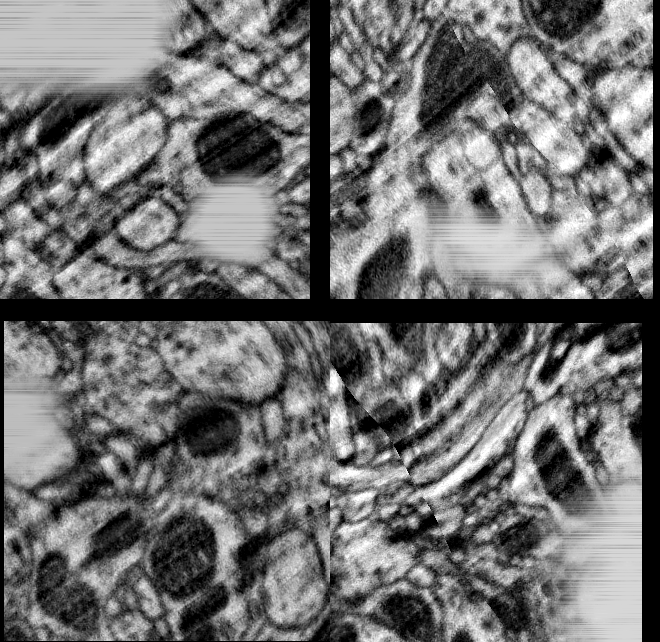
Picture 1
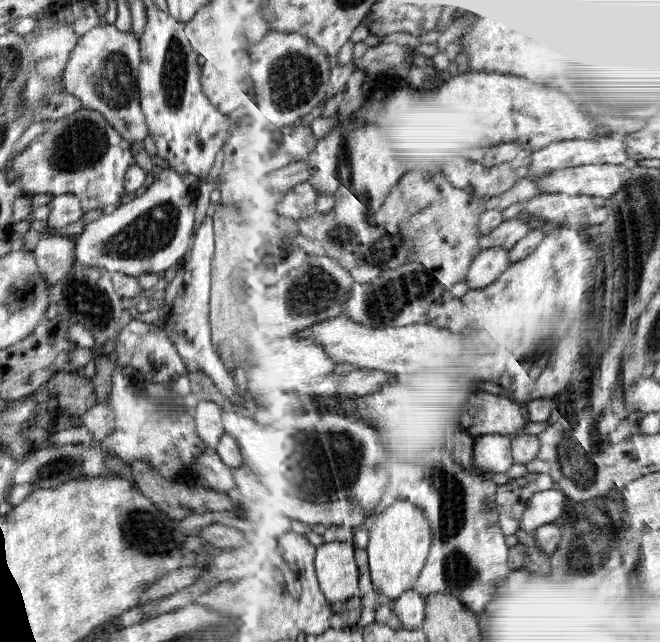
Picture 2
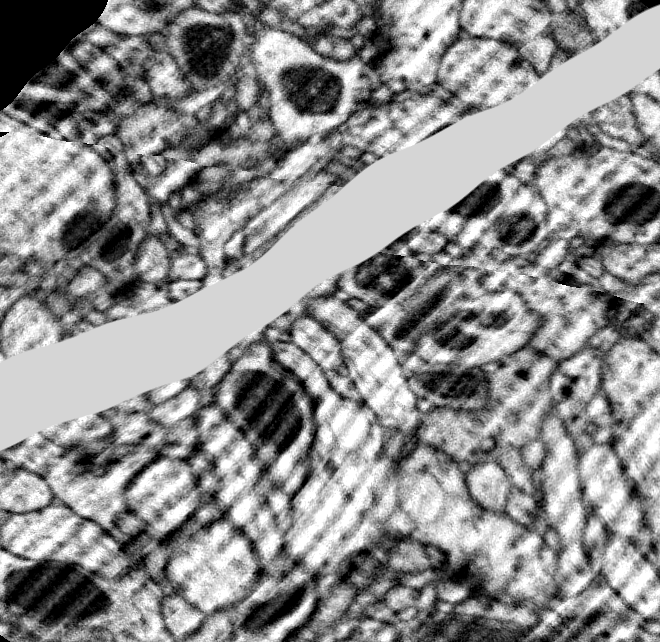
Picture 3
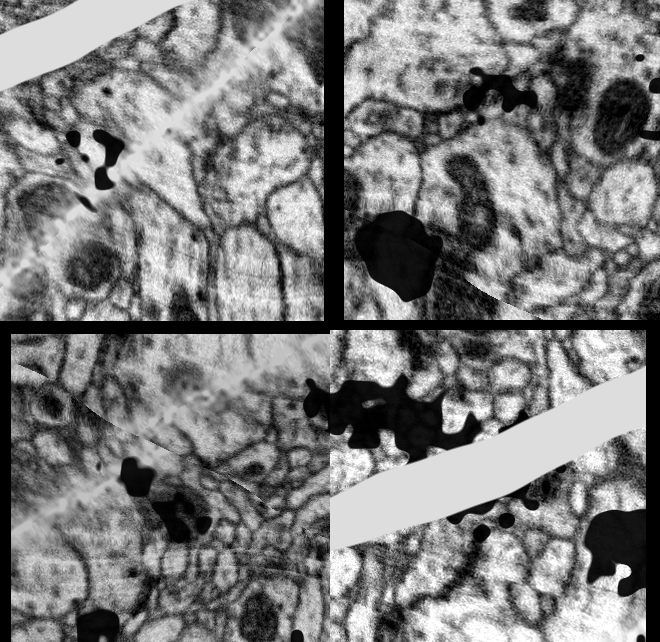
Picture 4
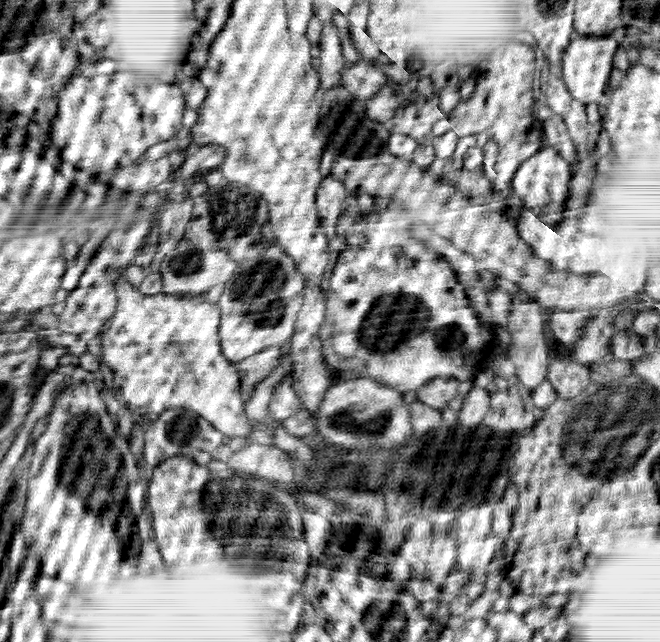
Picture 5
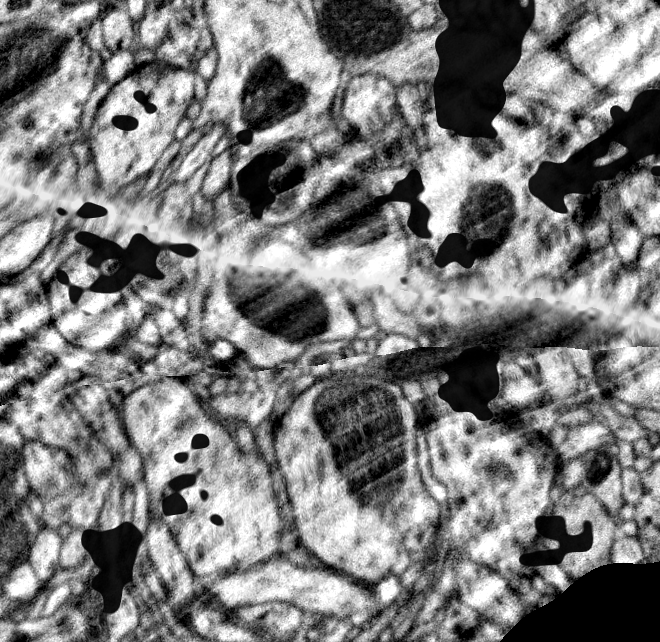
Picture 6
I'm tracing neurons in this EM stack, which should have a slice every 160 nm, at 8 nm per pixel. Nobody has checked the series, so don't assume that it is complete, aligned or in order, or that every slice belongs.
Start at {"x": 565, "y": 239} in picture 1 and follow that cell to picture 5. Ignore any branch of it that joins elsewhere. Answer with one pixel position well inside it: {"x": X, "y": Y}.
{"x": 255, "y": 409}

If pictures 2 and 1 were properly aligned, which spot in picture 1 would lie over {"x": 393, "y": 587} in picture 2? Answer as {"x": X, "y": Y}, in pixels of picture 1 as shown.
{"x": 89, "y": 192}

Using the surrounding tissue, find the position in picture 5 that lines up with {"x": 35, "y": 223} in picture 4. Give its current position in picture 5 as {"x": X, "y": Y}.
{"x": 247, "y": 219}

